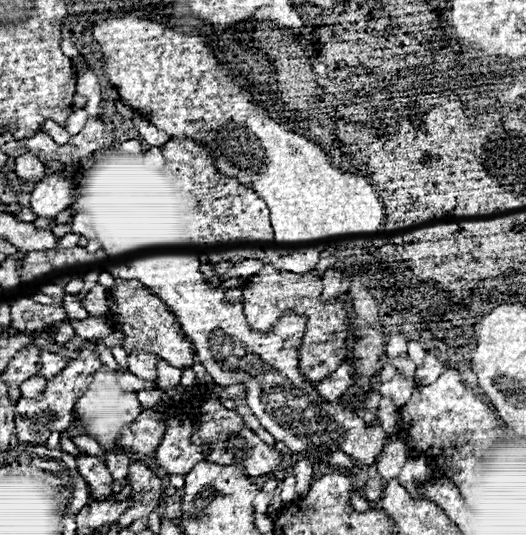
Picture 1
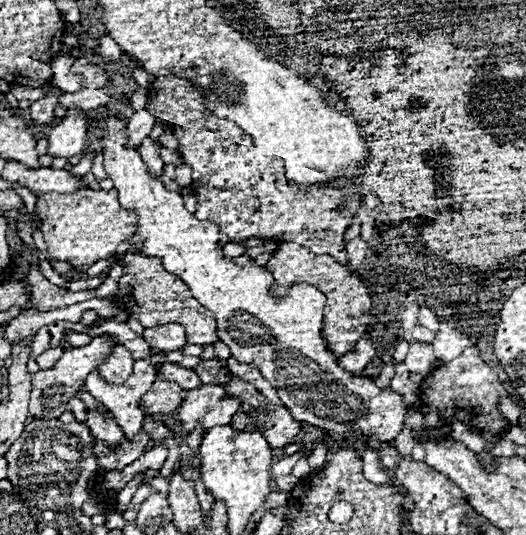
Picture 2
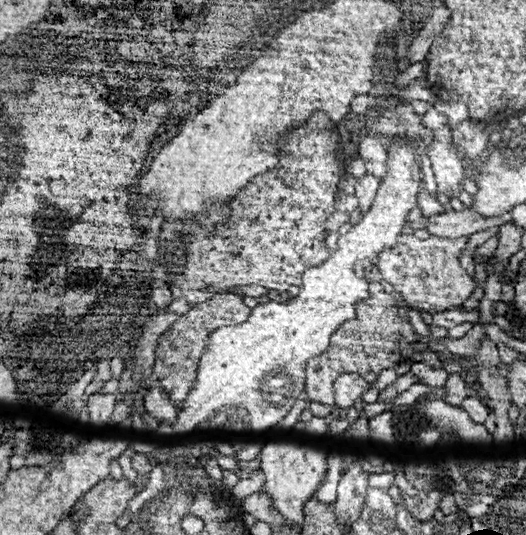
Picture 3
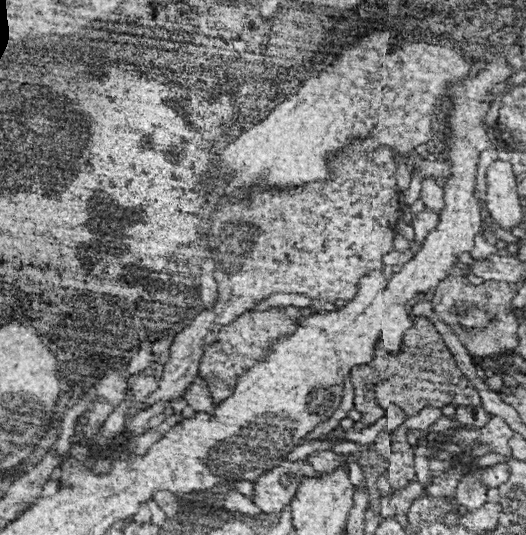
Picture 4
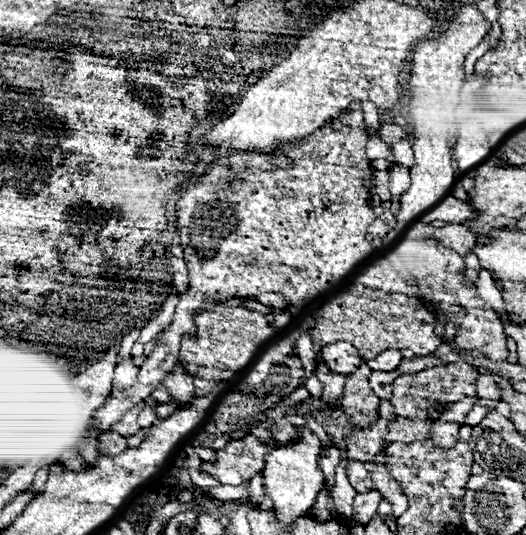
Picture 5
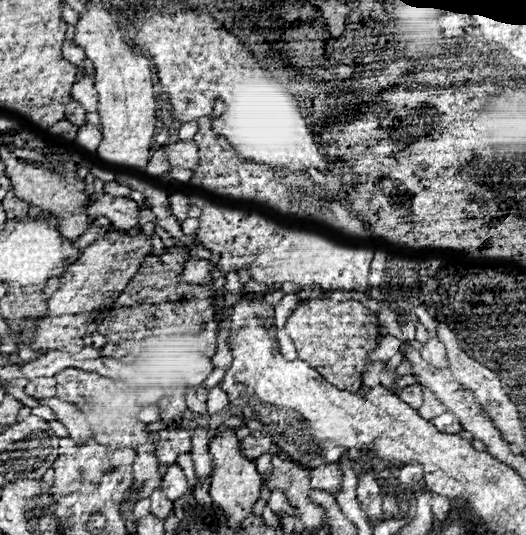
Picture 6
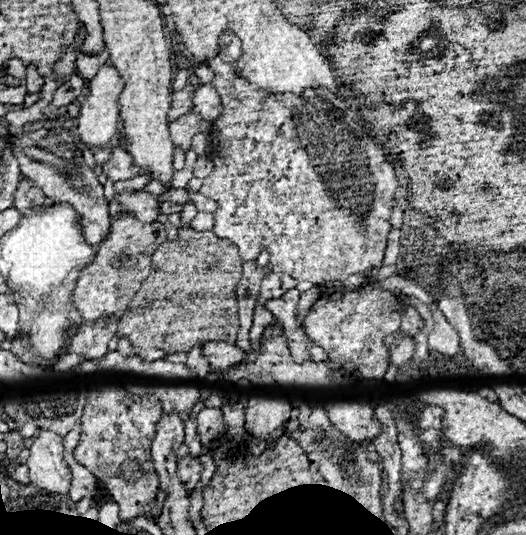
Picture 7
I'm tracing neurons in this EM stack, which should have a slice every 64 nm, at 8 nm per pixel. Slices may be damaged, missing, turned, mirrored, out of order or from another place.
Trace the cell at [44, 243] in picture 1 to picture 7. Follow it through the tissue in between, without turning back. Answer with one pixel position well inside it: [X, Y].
[145, 206]

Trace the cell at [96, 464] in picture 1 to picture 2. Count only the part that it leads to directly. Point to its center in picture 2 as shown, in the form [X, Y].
[103, 428]

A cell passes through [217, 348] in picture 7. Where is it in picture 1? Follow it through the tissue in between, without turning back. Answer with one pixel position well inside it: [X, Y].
[145, 366]

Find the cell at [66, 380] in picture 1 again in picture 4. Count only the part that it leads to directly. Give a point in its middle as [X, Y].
[524, 500]

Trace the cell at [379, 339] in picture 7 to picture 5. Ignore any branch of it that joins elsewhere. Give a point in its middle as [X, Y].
[228, 339]

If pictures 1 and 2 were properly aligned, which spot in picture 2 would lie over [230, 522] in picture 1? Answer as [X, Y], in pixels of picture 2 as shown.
[243, 487]

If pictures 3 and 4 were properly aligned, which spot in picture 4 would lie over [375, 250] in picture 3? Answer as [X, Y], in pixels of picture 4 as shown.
[428, 290]

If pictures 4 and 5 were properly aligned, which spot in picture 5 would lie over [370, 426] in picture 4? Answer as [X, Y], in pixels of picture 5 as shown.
[335, 395]

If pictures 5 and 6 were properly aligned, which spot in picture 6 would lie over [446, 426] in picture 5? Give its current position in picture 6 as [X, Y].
[83, 429]

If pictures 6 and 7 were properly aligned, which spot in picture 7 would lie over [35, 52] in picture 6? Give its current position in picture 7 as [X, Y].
[44, 6]

